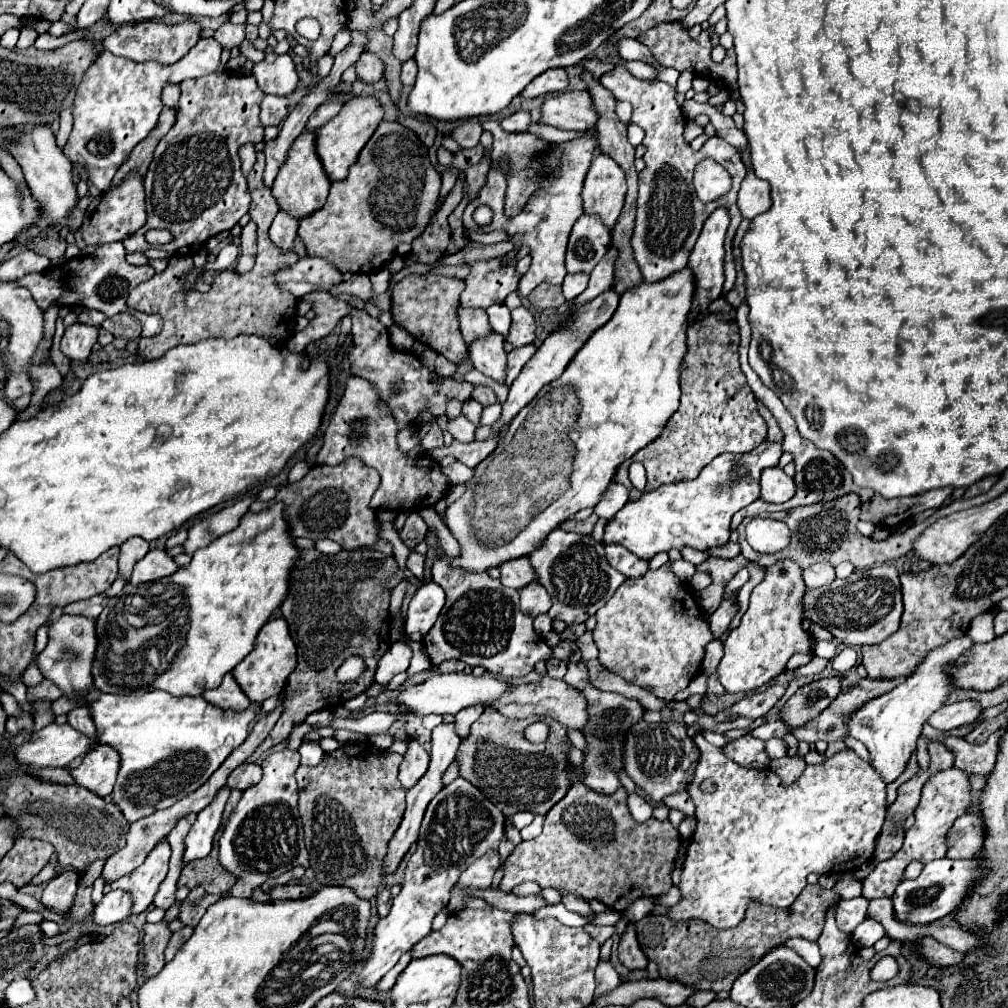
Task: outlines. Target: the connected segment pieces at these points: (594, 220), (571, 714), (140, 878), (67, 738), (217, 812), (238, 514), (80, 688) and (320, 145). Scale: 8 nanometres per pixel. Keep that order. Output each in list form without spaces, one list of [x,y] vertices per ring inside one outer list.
[[[582,215],[570,233],[566,269],[568,273],[592,273],[612,243],[612,231],[596,215]]]
[[[548,675],[542,677],[540,683],[532,683],[532,685],[520,685],[516,687],[510,695],[500,697],[498,701],[492,703],[492,707],[496,707],[500,713],[504,713],[506,717],[530,717],[530,715],[550,715],[554,719],[558,719],[564,727],[570,729],[582,729],[586,723],[586,699],[584,695],[576,693],[570,685],[566,685],[564,681],[552,679]]]
[[[164,837],[156,843],[156,847],[148,853],[146,861],[138,869],[112,883],[112,889],[124,889],[132,893],[134,913],[144,911],[152,903],[160,883],[168,873],[168,859],[170,859],[170,845]]]
[[[50,723],[40,731],[34,731],[28,741],[16,747],[16,757],[20,763],[42,767],[68,767],[76,757],[88,753],[88,745],[98,745],[96,737],[88,741],[84,733],[76,733],[70,725]]]
[[[222,787],[222,789],[218,791],[216,801],[212,801],[206,809],[202,809],[202,811],[198,813],[196,823],[192,825],[190,833],[188,833],[186,839],[184,839],[184,845],[186,845],[184,863],[192,861],[192,859],[208,857],[208,853],[212,851],[212,841],[214,841],[216,831],[220,829],[228,795],[230,795],[230,789],[228,789],[228,787]]]
[[[244,497],[224,509],[220,509],[218,513],[212,513],[208,517],[204,517],[202,521],[194,523],[188,531],[188,539],[184,543],[184,553],[192,555],[196,549],[206,547],[210,541],[214,541],[216,537],[232,531],[238,527],[238,521],[242,519],[242,515],[248,511],[250,503],[254,501],[254,497]]]
[[[68,615],[68,635],[66,635],[66,649],[60,649],[62,639],[60,635],[50,635],[48,649],[44,649],[36,665],[42,675],[54,681],[64,697],[68,699],[84,699],[84,693],[92,689],[92,661],[96,655],[96,619],[88,619],[84,615]]]
[[[356,95],[352,101],[346,101],[344,107],[336,117],[332,117],[324,127],[318,129],[316,137],[316,153],[324,165],[324,171],[328,169],[330,181],[344,179],[348,173],[348,167],[356,161],[362,147],[368,143],[372,133],[378,129],[380,121],[384,117],[382,103],[374,95]]]

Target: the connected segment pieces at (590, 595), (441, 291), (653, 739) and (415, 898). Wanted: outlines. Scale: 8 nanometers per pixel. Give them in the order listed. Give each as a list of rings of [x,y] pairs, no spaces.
[[[554,529],[544,539],[544,543],[530,555],[530,565],[536,573],[536,581],[552,597],[552,607],[548,615],[568,625],[588,621],[588,617],[592,617],[602,605],[606,605],[606,601],[614,595],[622,581],[626,581],[626,577],[612,569],[606,561],[602,543],[596,543],[588,535],[584,537],[576,533],[566,533],[562,529]]]
[[[438,273],[406,275],[392,289],[392,317],[402,329],[406,329],[416,341],[428,345],[436,353],[444,355],[452,363],[460,363],[468,351],[458,323],[458,297],[464,291],[466,281],[458,277],[446,277]]]
[[[636,723],[626,739],[624,747],[624,771],[632,777],[632,781],[642,787],[656,803],[662,801],[662,797],[668,797],[678,791],[686,791],[694,769],[698,765],[698,749],[692,737],[686,733],[684,723]]]
[[[456,777],[430,801],[420,825],[416,851],[406,865],[402,891],[394,899],[388,917],[380,919],[374,929],[372,953],[360,973],[364,987],[376,985],[398,963],[398,959],[406,951],[410,951],[414,943],[432,933],[432,919],[438,911],[446,909],[450,901],[450,891],[458,881],[460,873],[484,853],[498,851],[498,845],[504,837],[504,821],[504,813],[500,813],[496,805],[482,797],[474,789],[474,785],[462,777]]]

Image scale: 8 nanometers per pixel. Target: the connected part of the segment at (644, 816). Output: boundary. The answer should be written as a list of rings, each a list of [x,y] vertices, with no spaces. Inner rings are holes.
[[[638,793],[628,795],[628,809],[638,823],[646,823],[648,819],[652,819],[652,811],[654,811],[654,807],[646,799],[642,799]]]

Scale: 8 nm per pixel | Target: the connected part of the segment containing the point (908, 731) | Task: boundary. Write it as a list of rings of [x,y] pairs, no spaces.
[[[956,637],[948,641],[946,645],[940,645],[916,665],[912,675],[904,679],[904,683],[896,685],[892,691],[874,697],[872,701],[866,701],[862,707],[858,707],[854,713],[850,713],[844,721],[848,735],[856,737],[862,741],[870,755],[872,755],[872,765],[876,771],[882,775],[886,783],[892,783],[906,767],[912,751],[916,749],[916,741],[922,733],[924,723],[930,719],[930,715],[940,709],[946,703],[946,697],[956,689],[952,675],[946,671],[948,665],[954,665],[960,655],[964,655],[968,649],[972,649],[972,639],[966,637]]]

